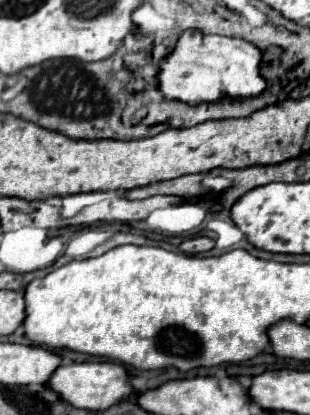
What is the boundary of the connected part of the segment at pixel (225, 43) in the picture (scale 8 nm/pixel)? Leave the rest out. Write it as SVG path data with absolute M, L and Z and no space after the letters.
M185 30L171 56L161 60L159 90L173 100L187 104L217 102L221 96L249 98L265 90L265 80L259 74L261 52L241 38L205 36L197 30Z

